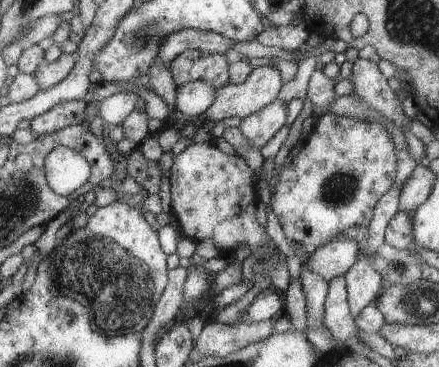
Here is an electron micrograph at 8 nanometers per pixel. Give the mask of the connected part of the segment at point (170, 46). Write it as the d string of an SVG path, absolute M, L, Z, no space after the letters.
M181 29L170 34L161 43L158 60L169 64L185 50L205 52L207 55L225 55L234 48L234 40L226 36L193 29Z

